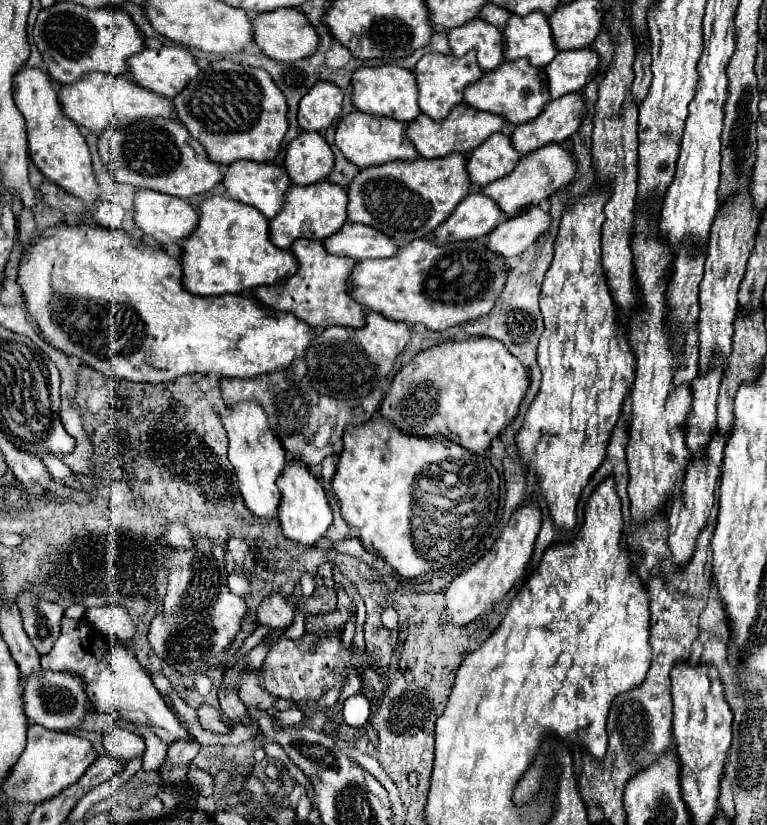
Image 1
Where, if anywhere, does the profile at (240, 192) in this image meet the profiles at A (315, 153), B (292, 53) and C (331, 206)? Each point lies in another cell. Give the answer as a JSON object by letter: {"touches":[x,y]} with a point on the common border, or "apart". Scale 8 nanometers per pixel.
{"A":{"touches":[287,173]},"B":"apart","C":{"touches":[281,204]}}

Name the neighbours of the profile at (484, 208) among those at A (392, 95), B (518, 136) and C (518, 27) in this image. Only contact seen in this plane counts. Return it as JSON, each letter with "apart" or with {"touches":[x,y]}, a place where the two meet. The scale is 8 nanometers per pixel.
{"A":"apart","B":"apart","C":"apart"}

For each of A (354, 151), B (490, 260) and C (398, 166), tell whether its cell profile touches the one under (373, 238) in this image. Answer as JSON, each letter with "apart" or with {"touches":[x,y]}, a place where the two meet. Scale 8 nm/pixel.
{"A":"apart","B":{"touches":[380,257]},"C":{"touches":[375,229]}}

